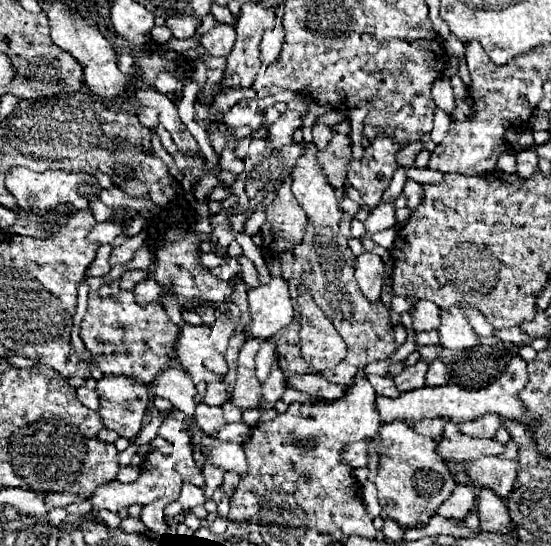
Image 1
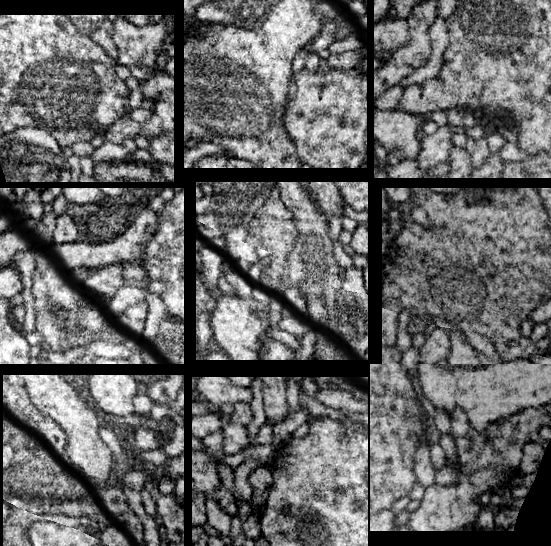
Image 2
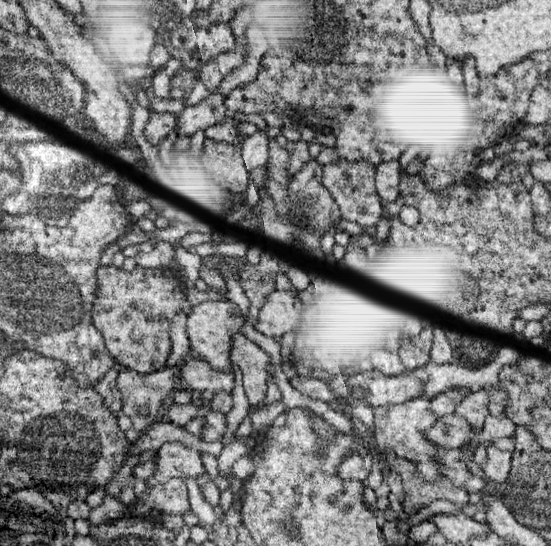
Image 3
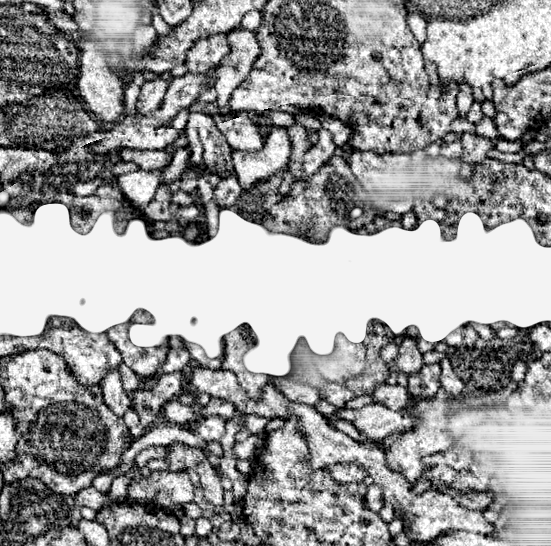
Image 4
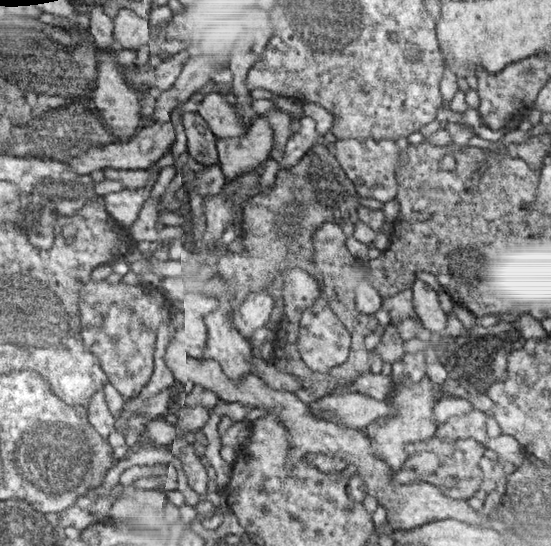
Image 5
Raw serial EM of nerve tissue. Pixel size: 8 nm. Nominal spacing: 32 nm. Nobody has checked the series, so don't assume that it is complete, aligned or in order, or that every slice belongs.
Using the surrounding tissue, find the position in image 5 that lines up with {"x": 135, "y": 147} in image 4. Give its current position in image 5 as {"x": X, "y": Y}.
{"x": 120, "y": 167}

